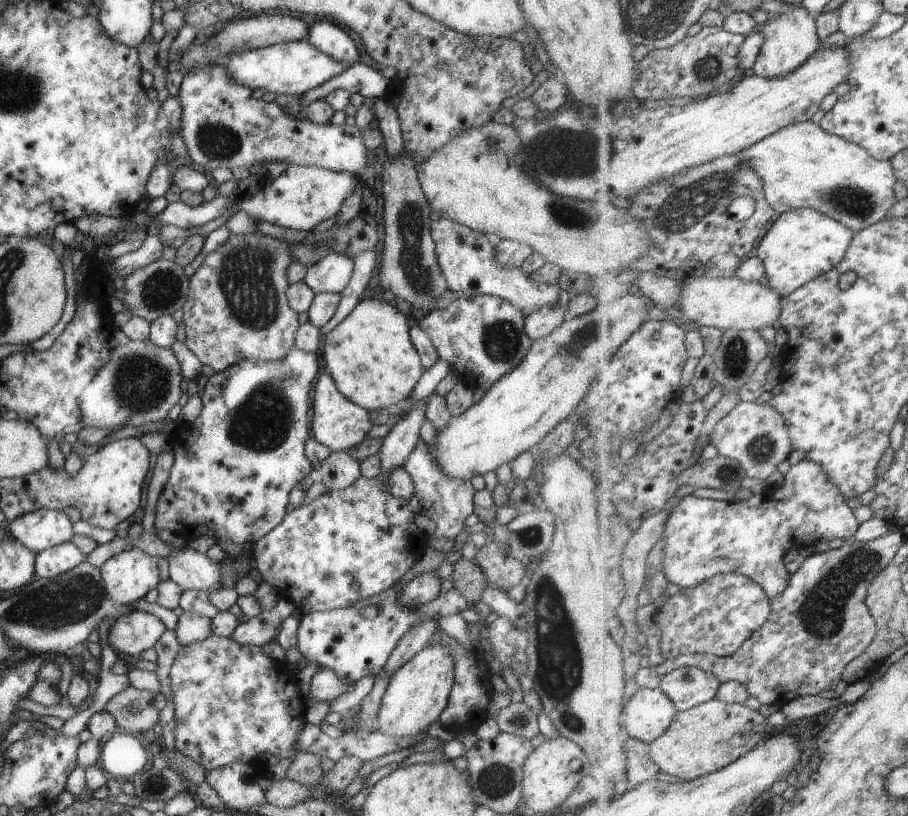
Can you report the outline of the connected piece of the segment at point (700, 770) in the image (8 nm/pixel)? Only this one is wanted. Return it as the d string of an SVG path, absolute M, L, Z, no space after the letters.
M711 700L691 710L678 711L664 736L651 743L651 758L660 772L691 781L712 774L747 756L763 740L769 720L745 704Z

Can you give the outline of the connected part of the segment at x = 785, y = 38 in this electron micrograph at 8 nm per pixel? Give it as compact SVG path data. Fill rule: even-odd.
M792 5L791 10L780 16L775 16L775 18L770 15L770 19L760 26L761 32L765 36L765 44L760 50L752 73L761 76L761 78L773 80L773 78L789 76L791 72L797 72L799 68L803 68L822 47L816 18L817 16L807 12L803 5Z

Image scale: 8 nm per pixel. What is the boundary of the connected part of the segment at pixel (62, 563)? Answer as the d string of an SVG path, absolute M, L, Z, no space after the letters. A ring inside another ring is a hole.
M70 541L63 542L36 554L34 574L51 580L84 561L85 554L81 554Z

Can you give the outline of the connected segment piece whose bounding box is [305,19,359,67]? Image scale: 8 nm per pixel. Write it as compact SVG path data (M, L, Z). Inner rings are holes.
M329 20L313 22L307 30L305 39L317 52L341 62L343 66L350 67L359 60L355 44L347 36L347 32Z

